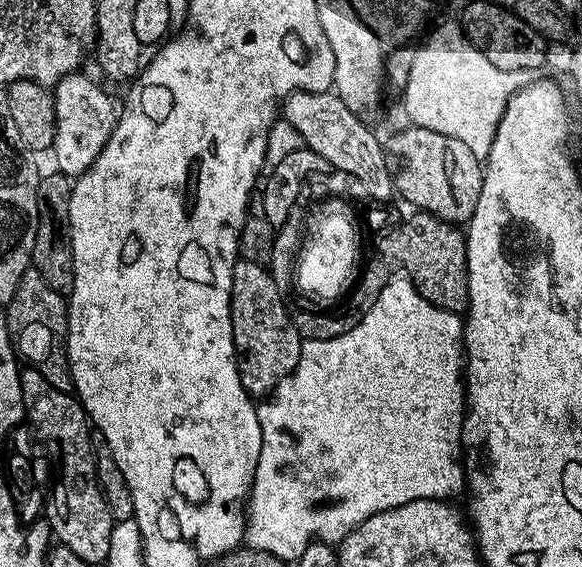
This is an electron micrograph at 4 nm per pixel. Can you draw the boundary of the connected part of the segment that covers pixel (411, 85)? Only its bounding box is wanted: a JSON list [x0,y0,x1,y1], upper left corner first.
[402,21,525,160]

